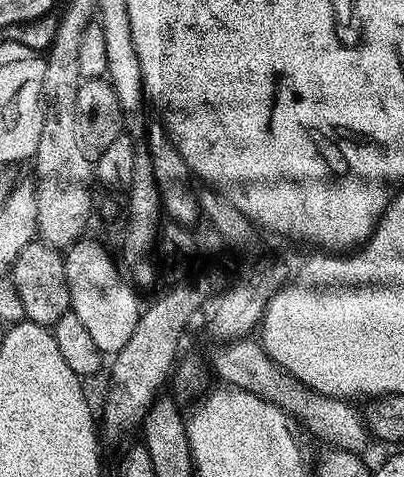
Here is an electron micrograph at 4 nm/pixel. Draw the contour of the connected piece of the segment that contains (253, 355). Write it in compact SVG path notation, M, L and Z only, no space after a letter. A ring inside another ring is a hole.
M246 337L219 346L221 348L212 357L212 365L222 379L220 381L227 386L272 400L287 414L296 419L298 417L318 440L328 443L327 446L354 454L363 452L363 448L370 442L370 434L361 414L357 414L347 400L317 394L308 387L292 382L290 376L268 358L261 342L252 340Z

